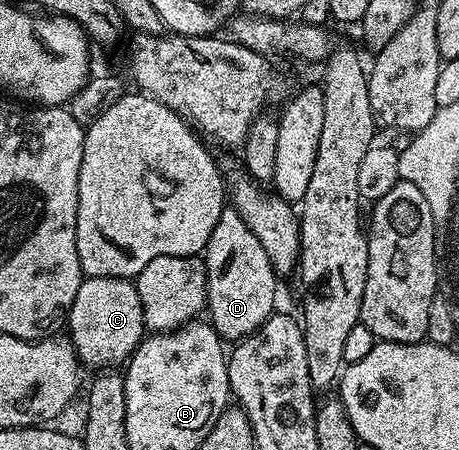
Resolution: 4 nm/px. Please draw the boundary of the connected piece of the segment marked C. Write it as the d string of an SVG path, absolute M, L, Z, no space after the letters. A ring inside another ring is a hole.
M84 277L81 288L77 288L77 296L65 326L71 329L69 337L84 367L115 368L118 362L119 365L126 363L145 337L141 296L137 296L134 281L125 278Z

